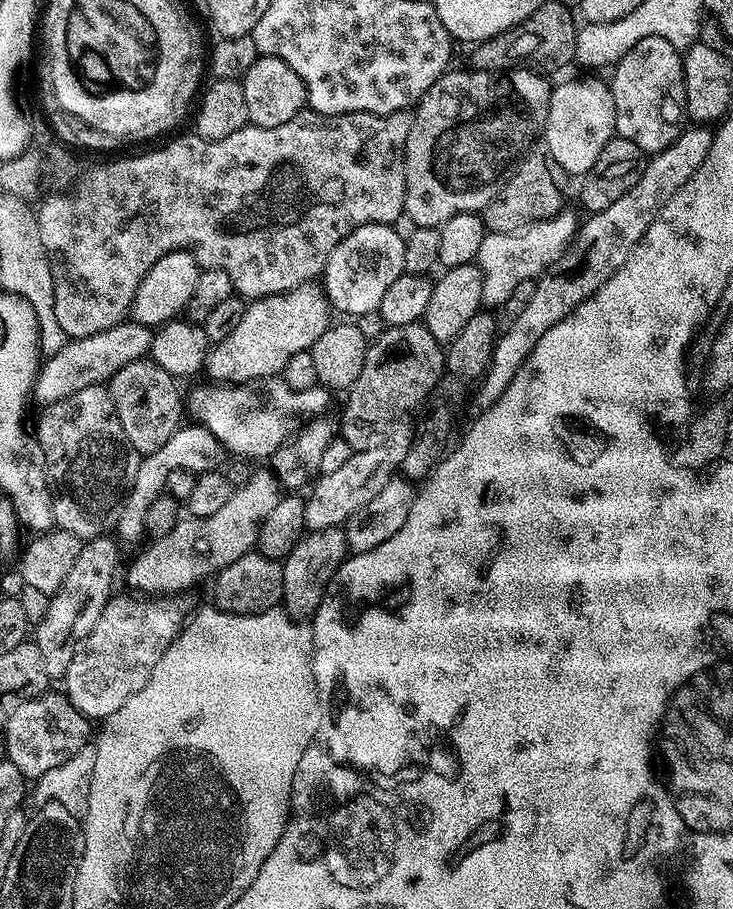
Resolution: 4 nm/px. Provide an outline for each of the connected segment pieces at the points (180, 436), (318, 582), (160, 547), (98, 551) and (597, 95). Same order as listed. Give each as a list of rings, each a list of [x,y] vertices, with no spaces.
[[[199,426],[180,427],[162,446],[162,450],[154,450],[154,454],[143,457],[138,466],[138,474],[134,474],[134,486],[122,506],[122,514],[118,514],[115,535],[121,545],[136,544],[140,539],[145,539],[146,533],[144,523],[146,522],[146,510],[150,510],[150,502],[158,498],[166,489],[166,474],[170,470],[186,468],[194,473],[201,473],[209,467],[208,456],[204,453],[204,448],[217,447],[216,439],[208,430]]]
[[[343,527],[323,528],[317,532],[309,531],[290,550],[290,554],[282,561],[284,566],[284,599],[283,611],[287,612],[292,620],[304,622],[315,616],[320,604],[328,593],[328,583],[332,575],[340,569],[349,555],[348,543],[344,538]]]
[[[271,471],[254,473],[241,488],[239,485],[233,491],[230,502],[225,502],[210,518],[182,518],[170,534],[152,540],[149,548],[128,568],[128,584],[132,587],[129,589],[140,594],[182,594],[199,580],[215,577],[221,568],[255,549],[258,530],[266,522],[266,514],[278,506],[281,495],[282,485]]]
[[[111,535],[83,541],[78,559],[75,560],[74,566],[70,566],[70,574],[66,574],[66,582],[62,582],[60,589],[49,599],[46,618],[42,618],[34,628],[34,643],[38,646],[38,654],[42,654],[42,670],[46,670],[48,677],[62,678],[66,670],[70,670],[70,662],[74,662],[74,654],[79,650],[81,642],[87,638],[90,630],[94,630],[102,610],[112,599],[114,595],[112,583],[116,580],[120,551],[122,551],[121,545]]]
[[[597,78],[591,80],[568,80],[565,84],[556,84],[552,90],[548,117],[542,129],[542,144],[561,173],[569,172],[575,178],[583,178],[598,162],[598,154],[616,135],[616,115],[614,98],[609,85]]]

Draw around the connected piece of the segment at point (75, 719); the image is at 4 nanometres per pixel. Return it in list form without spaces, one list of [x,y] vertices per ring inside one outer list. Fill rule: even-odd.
[[[49,690],[32,700],[22,702],[14,714],[2,725],[4,732],[4,748],[6,758],[22,770],[25,781],[35,782],[46,770],[54,770],[54,766],[62,766],[62,762],[74,758],[82,746],[90,742],[88,736],[90,721],[87,716],[68,701],[63,691]]]

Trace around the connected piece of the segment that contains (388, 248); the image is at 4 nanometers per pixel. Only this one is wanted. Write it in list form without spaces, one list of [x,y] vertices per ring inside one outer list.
[[[363,224],[336,247],[334,254],[330,254],[328,265],[322,273],[322,287],[329,305],[335,311],[337,308],[348,315],[345,317],[357,318],[377,311],[387,288],[403,275],[404,241],[398,238],[393,225]]]

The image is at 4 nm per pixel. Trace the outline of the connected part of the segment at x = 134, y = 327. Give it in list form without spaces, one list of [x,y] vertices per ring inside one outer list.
[[[121,322],[93,336],[69,339],[62,350],[41,363],[34,385],[35,403],[37,400],[40,406],[47,406],[70,394],[78,394],[78,390],[86,390],[86,386],[107,385],[122,366],[143,360],[151,353],[153,337],[153,329],[147,324]]]

